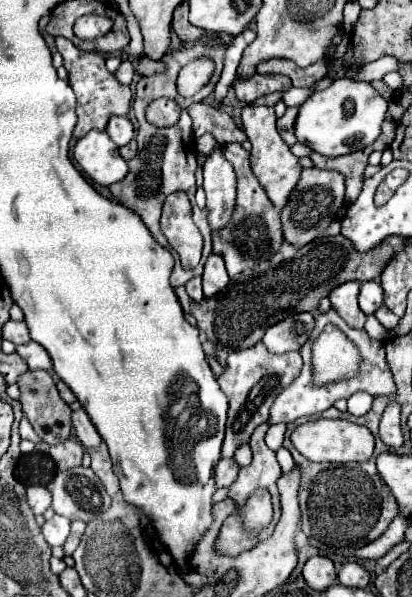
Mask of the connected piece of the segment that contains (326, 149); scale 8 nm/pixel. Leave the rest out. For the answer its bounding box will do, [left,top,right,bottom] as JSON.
[295,78,387,156]

